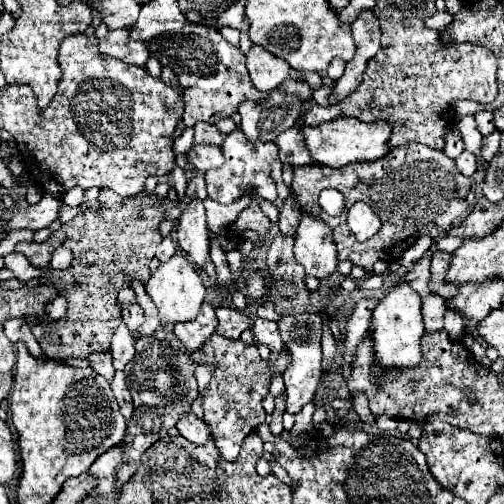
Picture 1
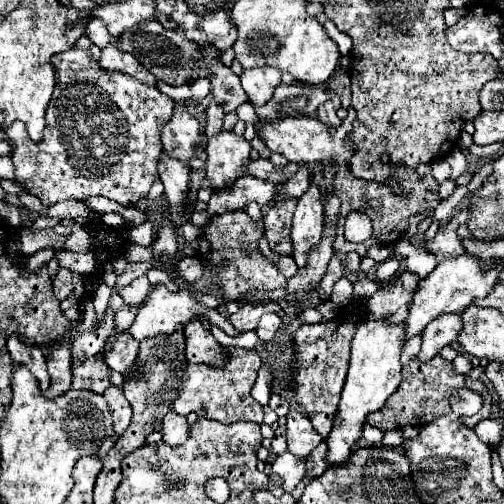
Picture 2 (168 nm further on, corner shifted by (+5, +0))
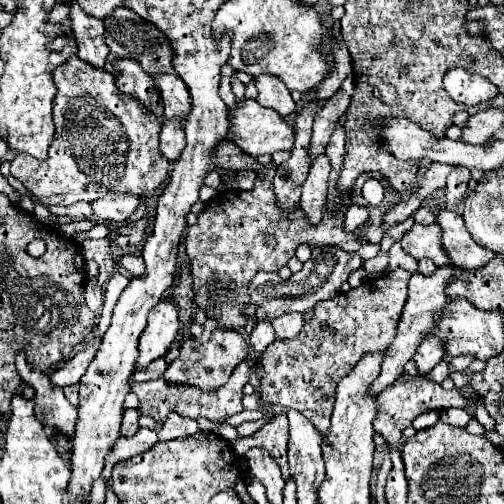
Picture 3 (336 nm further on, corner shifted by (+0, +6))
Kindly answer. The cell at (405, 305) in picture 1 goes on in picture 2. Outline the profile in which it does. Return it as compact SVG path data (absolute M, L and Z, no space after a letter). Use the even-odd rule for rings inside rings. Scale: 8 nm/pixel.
M367 320L359 326L353 342L351 342L351 364L347 372L347 380L341 392L341 402L335 414L333 430L329 432L327 456L325 462L329 466L345 464L357 440L363 436L363 424L371 412L377 412L385 406L385 400L399 388L401 382L401 338L405 334L405 324L389 324L383 320Z

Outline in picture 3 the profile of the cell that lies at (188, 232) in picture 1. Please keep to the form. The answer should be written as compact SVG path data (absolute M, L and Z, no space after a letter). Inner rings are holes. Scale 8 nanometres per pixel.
M166 120L160 132L160 152L166 156L170 162L176 162L186 146L184 140L184 128L182 120Z

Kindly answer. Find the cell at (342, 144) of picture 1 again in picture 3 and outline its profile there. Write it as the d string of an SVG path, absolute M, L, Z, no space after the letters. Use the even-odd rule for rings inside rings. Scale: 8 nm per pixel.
M244 100L242 106L238 104L234 116L230 116L230 132L226 134L228 140L232 140L240 150L244 150L250 156L262 156L262 154L274 154L278 150L290 152L294 148L294 136L296 128L292 122L282 118L276 110L260 106L256 100Z

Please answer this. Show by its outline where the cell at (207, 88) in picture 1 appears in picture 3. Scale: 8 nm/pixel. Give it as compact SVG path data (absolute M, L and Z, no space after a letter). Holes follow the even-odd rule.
M124 6L118 8L118 12L114 12L114 16L110 16L110 20L104 20L104 26L106 26L104 38L106 38L110 52L118 54L120 58L138 60L142 64L142 68L146 68L146 72L152 72L154 76L176 74L174 66L172 66L172 58L174 58L172 44L158 26L150 24L148 20L140 18L134 10L124 8Z

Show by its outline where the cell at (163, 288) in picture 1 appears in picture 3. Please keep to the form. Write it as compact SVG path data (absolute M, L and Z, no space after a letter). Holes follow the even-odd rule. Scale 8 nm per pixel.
M164 298L150 310L148 326L138 342L136 368L146 368L152 360L162 358L172 346L178 334L178 304L172 298Z

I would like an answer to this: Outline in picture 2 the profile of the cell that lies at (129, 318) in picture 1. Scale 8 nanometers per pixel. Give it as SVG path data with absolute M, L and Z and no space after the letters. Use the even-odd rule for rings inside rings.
M141 276L141 278L135 278L129 286L125 286L123 290L119 290L119 296L127 302L127 304L139 304L143 302L143 298L149 294L151 290L151 284L147 280L147 276Z

